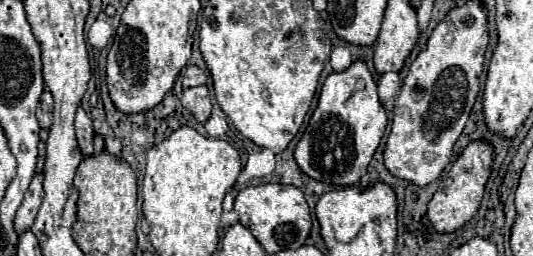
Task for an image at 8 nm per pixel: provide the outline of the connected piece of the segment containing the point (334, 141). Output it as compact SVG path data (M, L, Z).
M357 59L345 71L331 73L321 89L317 109L297 143L295 161L301 171L317 181L333 185L357 183L381 143L387 127L387 113L377 95L377 83L365 61Z

